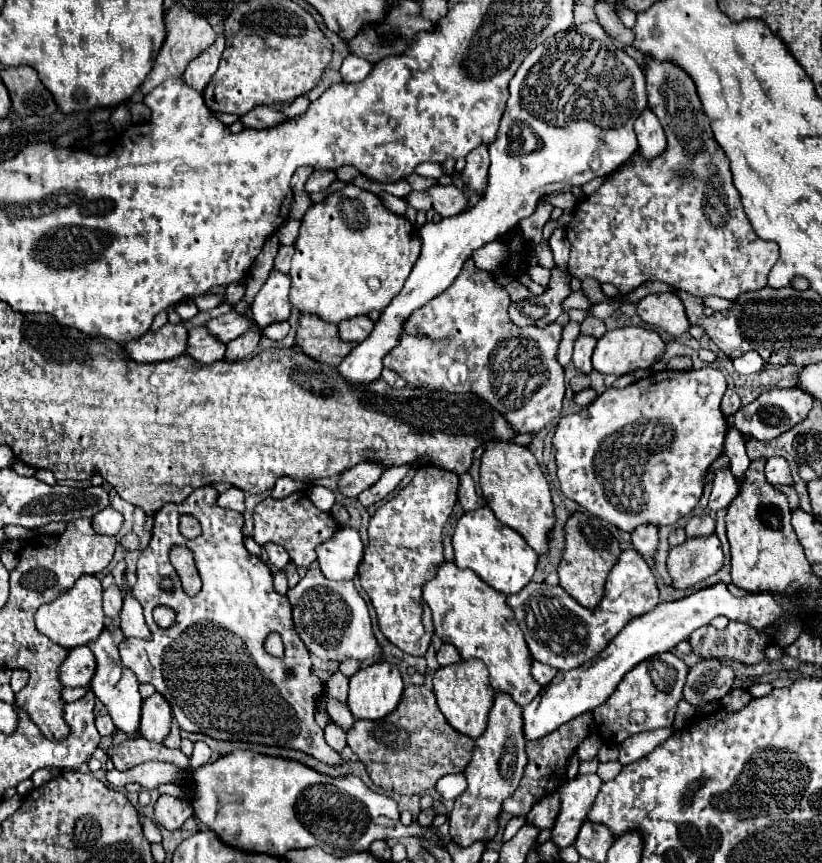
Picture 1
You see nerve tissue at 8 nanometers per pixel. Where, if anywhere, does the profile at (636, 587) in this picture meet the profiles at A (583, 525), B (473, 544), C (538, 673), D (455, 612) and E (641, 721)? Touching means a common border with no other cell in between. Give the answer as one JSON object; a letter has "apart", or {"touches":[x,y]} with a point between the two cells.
{"A":{"touches":[602,589]},"B":{"touches":[520,589]},"C":{"touches":[545,663]},"D":{"touches":[518,626]},"E":"apart"}

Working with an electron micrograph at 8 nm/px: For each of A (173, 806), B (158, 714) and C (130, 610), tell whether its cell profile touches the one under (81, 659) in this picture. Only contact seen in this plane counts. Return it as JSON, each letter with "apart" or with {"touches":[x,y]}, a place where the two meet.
{"A":"apart","B":"apart","C":"apart"}

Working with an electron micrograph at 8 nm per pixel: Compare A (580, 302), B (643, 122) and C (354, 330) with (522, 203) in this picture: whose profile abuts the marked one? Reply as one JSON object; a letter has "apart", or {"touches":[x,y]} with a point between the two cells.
{"A":"apart","B":{"touches":[634,131]},"C":{"touches":[369,334]}}

